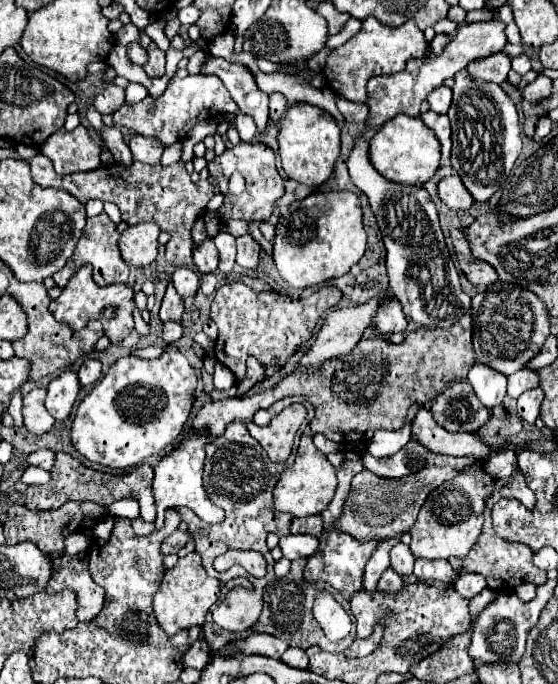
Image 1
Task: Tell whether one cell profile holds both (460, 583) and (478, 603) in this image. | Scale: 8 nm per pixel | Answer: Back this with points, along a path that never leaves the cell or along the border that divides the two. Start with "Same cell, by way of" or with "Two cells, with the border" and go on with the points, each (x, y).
Two cells, with the border (470, 599), (473, 599), (476, 595), (479, 595), (485, 588), (488, 587)

